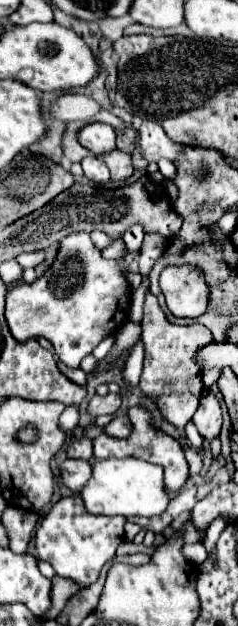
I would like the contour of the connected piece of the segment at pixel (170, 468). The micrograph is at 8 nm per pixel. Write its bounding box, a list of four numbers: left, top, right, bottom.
[93,406,189,492]

